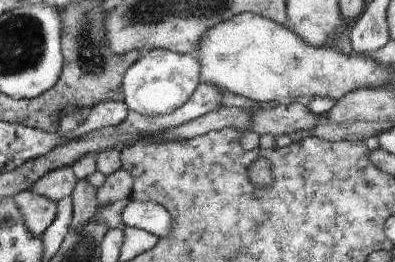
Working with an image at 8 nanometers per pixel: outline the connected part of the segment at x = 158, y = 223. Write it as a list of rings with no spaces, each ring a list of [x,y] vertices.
[[[131,201],[122,217],[127,227],[146,230],[159,239],[168,235],[172,222],[168,210],[153,201]]]

